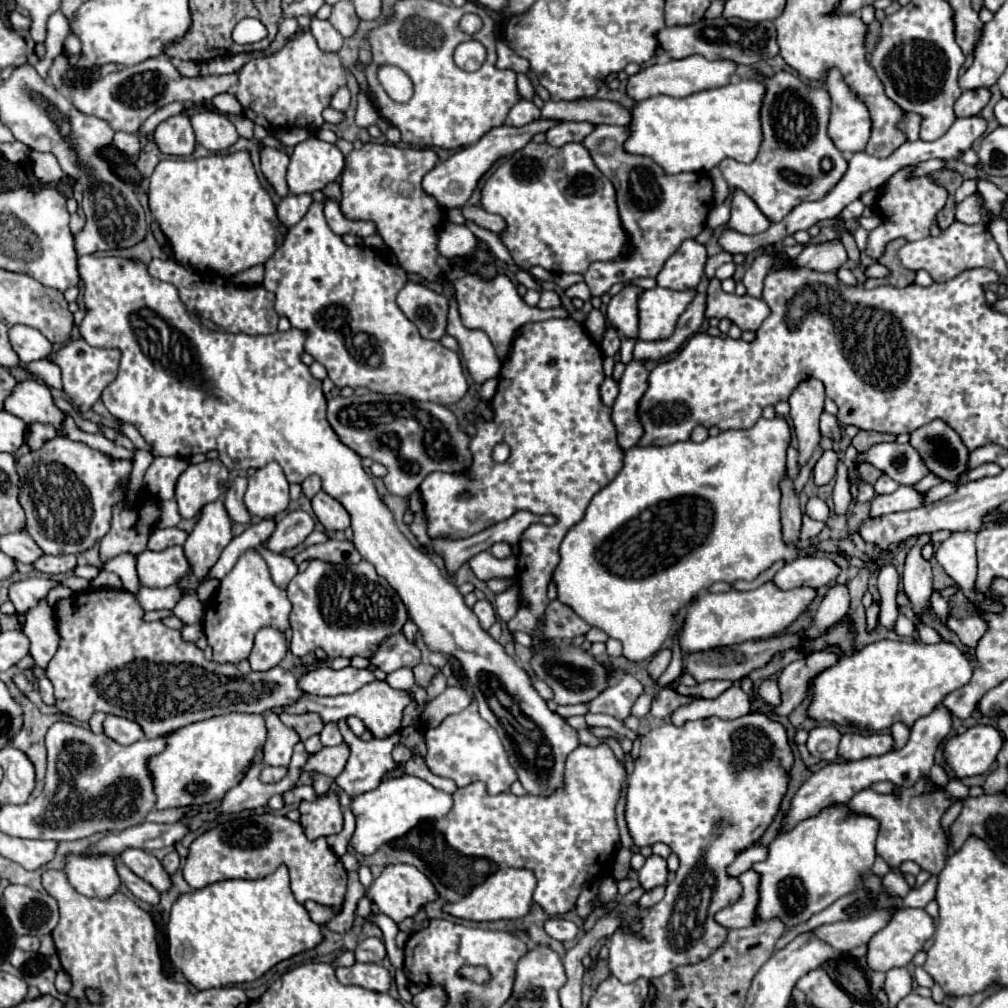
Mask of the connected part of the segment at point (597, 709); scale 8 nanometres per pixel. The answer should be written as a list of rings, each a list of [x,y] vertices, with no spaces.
[[[622,674],[620,680],[610,684],[606,692],[590,702],[590,712],[608,714],[618,720],[626,720],[630,716],[630,708],[636,698],[644,692],[644,686],[630,674]]]

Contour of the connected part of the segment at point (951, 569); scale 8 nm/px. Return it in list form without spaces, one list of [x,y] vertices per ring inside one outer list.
[[[952,532],[938,548],[938,564],[946,574],[960,586],[964,596],[976,602],[980,608],[990,612],[1000,612],[1002,604],[986,598],[974,590],[976,580],[976,534],[974,532]]]

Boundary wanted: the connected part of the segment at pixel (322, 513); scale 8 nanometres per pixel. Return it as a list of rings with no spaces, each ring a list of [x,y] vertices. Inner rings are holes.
[[[320,490],[310,500],[310,504],[312,504],[312,510],[314,510],[316,518],[322,522],[322,526],[326,530],[346,530],[350,526],[348,512],[342,508],[342,504],[338,504],[338,500],[328,496],[326,492]]]

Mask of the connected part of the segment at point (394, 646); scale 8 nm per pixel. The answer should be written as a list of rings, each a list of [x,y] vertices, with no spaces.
[[[400,632],[398,636],[386,638],[370,662],[384,672],[394,672],[402,666],[414,668],[416,664],[420,664],[420,650],[418,646],[410,644]]]

